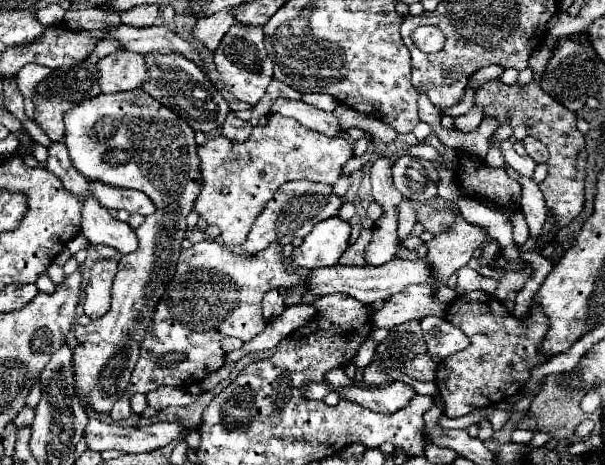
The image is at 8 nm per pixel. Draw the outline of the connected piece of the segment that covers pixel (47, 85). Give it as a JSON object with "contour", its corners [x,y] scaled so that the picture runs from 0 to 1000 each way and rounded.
{"contour":[[[131,135],[124,144],[88,148],[61,183],[61,191],[55,200],[55,222],[58,222],[55,256],[78,286],[78,295],[84,303],[101,303],[104,299],[104,247],[107,247],[107,239],[114,239],[117,230],[131,226],[140,213],[150,213],[150,209],[160,209],[164,204],[164,178],[160,178],[157,161],[160,161],[160,144],[157,140],[150,144],[150,140]]]}

